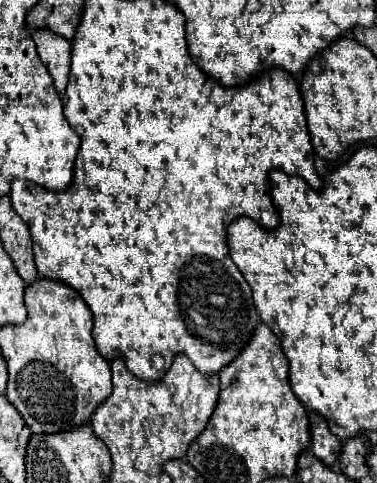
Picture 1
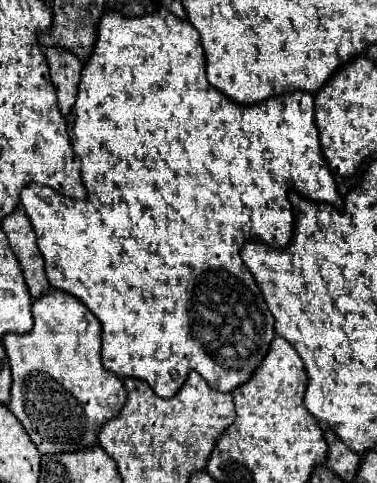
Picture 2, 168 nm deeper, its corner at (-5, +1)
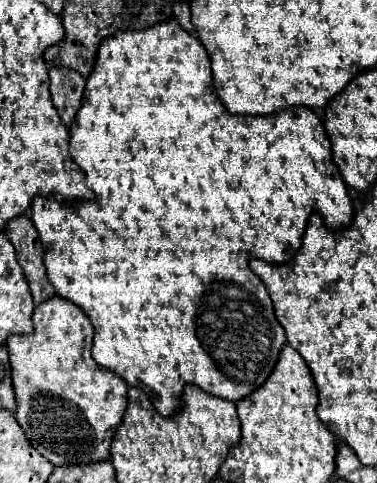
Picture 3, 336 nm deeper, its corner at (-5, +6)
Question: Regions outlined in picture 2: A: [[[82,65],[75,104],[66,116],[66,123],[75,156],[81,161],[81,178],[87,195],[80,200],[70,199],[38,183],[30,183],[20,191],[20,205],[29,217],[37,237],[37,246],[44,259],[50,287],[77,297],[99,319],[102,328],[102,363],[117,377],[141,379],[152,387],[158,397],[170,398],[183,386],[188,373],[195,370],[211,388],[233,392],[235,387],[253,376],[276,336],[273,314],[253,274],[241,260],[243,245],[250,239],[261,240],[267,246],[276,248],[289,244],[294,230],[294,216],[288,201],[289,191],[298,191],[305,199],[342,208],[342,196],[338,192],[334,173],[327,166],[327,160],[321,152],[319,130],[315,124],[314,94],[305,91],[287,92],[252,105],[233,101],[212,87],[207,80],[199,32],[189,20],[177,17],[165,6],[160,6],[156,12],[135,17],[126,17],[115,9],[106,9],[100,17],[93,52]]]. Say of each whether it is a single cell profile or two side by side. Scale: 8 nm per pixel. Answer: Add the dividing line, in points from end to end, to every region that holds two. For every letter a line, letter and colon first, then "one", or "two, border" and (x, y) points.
A: one

